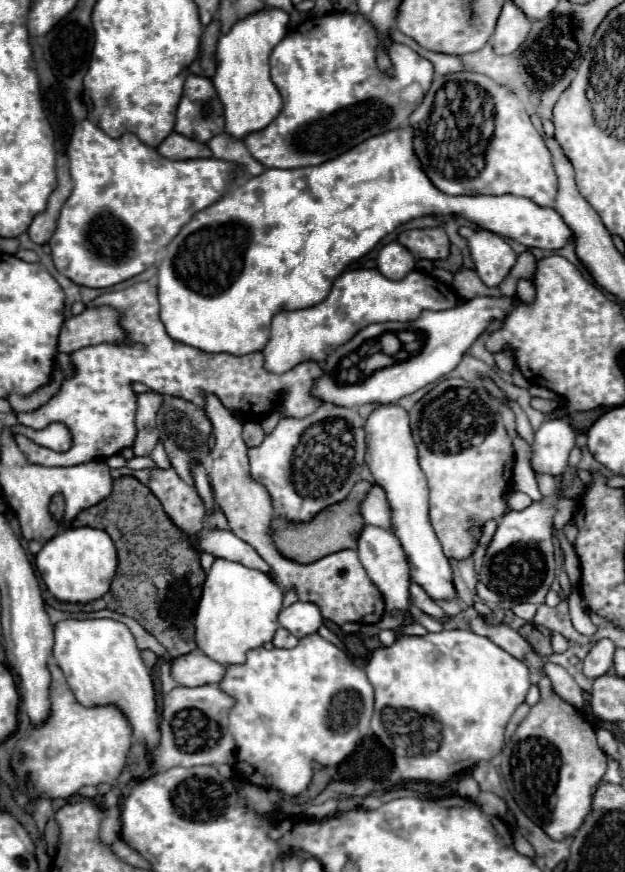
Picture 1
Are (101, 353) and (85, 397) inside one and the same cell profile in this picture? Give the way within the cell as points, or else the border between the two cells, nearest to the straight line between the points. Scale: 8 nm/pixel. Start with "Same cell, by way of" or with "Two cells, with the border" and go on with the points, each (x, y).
Same cell, by way of (106, 357), (114, 387), (108, 397)

